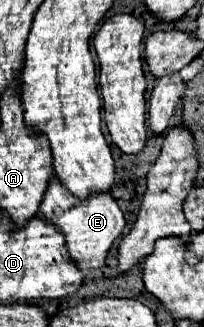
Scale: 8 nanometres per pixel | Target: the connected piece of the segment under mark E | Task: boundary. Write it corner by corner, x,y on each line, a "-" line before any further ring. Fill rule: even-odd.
49,177
49,179
51,179
49,189
45,191
45,201
41,201
39,215
61,227
69,255
73,257
73,261
77,261
77,267
83,273
101,267
105,263
109,247
125,227
125,219
119,205
109,193
97,193
97,197
89,197
89,201
77,201
77,197
71,197
71,193
65,193
65,189
57,185
57,177

